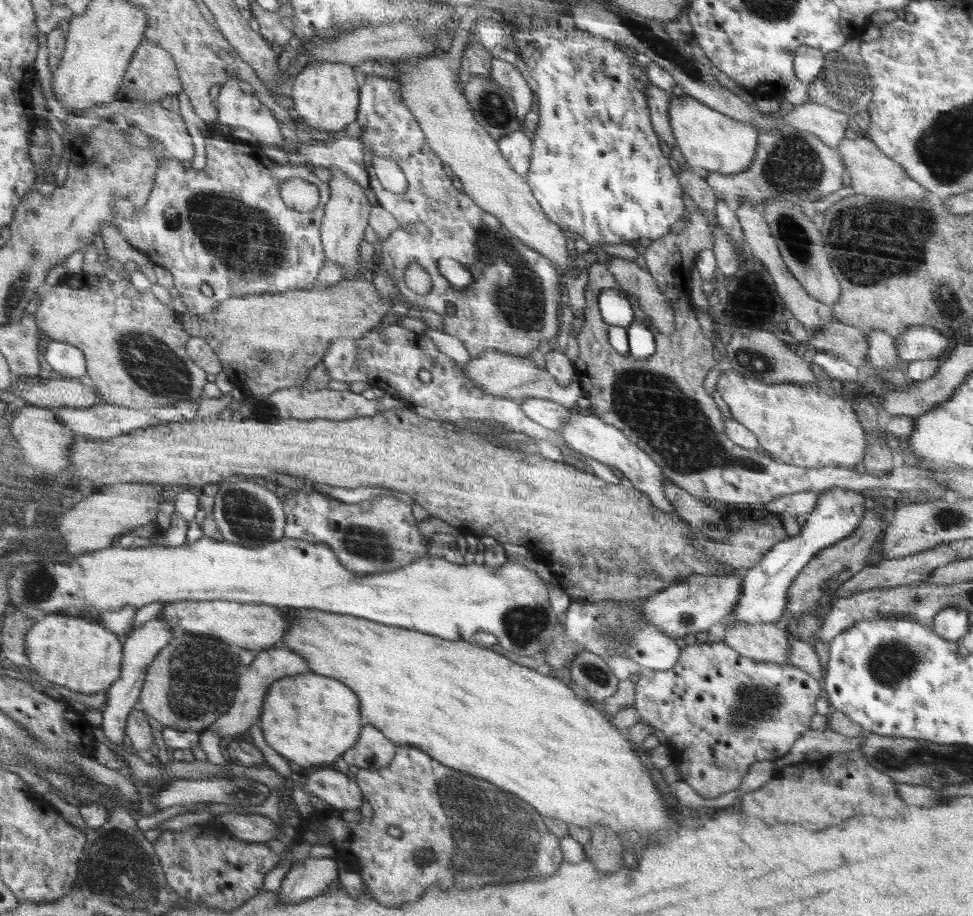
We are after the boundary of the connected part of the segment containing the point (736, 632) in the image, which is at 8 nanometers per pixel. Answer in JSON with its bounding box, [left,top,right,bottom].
[721,619,791,666]

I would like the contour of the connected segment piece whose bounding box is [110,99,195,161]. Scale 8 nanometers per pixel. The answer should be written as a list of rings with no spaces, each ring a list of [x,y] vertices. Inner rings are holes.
[[[138,99],[114,102],[110,112],[112,115],[120,112],[133,126],[164,143],[174,159],[192,160],[194,145],[180,113],[162,107],[161,100],[149,103]]]

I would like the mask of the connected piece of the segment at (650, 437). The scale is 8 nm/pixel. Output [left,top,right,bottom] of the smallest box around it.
[574,193,947,507]

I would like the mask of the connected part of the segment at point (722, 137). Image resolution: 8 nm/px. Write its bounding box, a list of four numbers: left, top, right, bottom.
[667,94,758,174]

